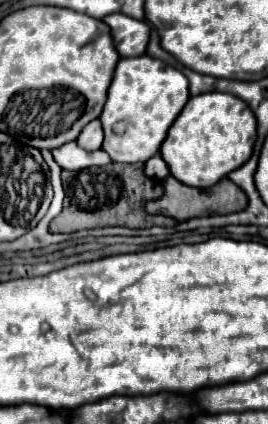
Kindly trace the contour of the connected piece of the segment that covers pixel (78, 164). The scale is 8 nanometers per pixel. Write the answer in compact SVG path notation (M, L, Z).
M76 142L64 144L56 150L52 150L52 154L54 154L54 160L64 170L84 170L84 168L90 168L90 166L104 166L104 164L112 162L112 158L104 150L88 152L88 150L80 148Z

